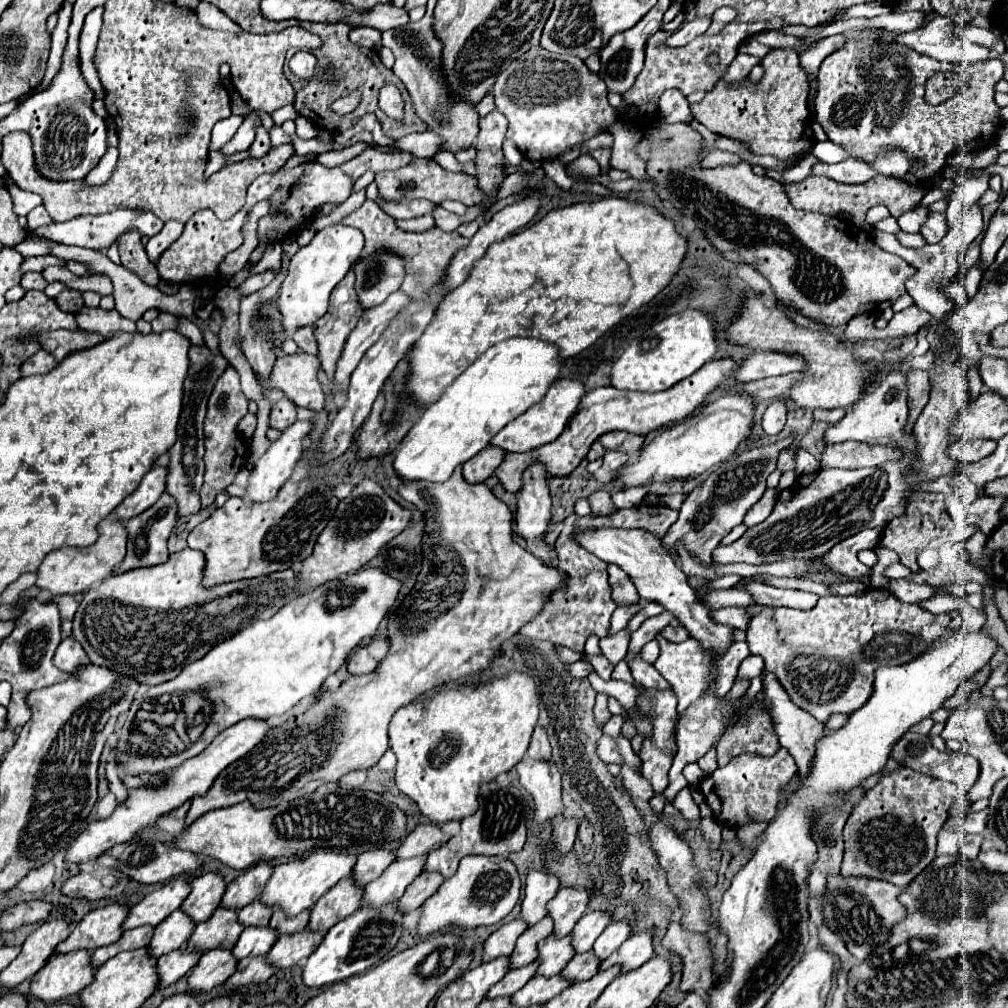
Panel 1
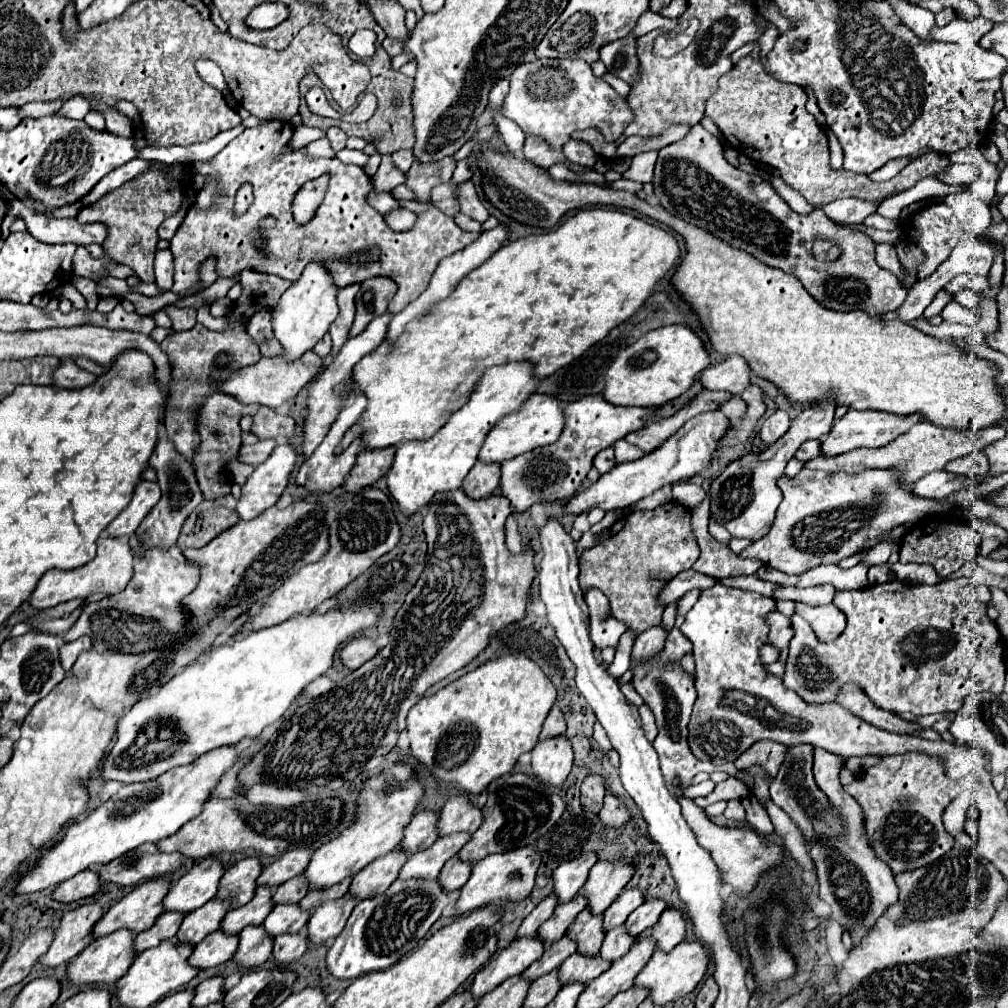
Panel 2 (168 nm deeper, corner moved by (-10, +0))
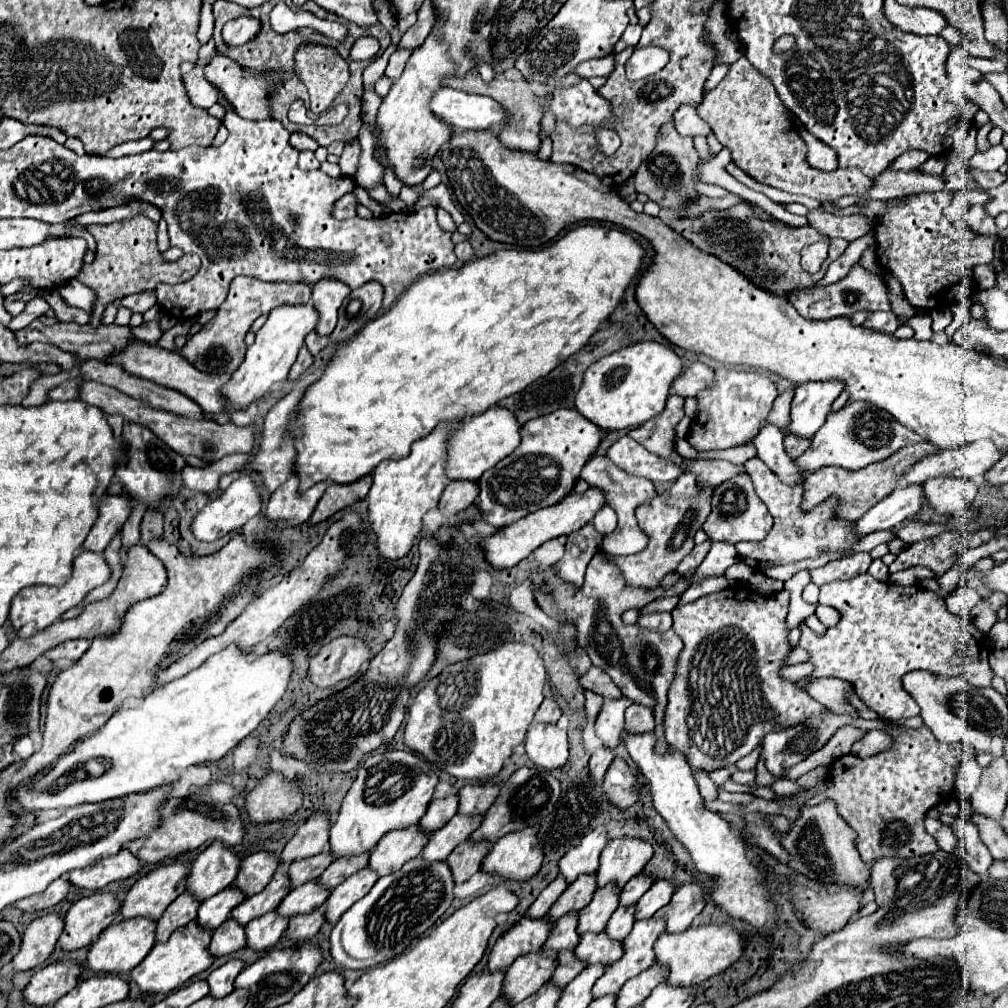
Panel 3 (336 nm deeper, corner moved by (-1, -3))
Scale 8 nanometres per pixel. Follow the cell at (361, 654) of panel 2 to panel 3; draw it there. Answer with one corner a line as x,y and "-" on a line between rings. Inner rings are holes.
339,636
323,646
319,654
311,660
309,678
321,688
333,686
343,678
359,674
367,660
369,652
361,638

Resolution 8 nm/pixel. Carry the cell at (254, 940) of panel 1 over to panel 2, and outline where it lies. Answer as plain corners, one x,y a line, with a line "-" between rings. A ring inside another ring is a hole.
282,903
272,909
264,921
264,927
274,937
280,933
296,933
306,927
310,915
312,911
300,911
298,903

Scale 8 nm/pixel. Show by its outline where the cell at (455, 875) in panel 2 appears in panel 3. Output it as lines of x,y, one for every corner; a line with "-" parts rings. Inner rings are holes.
463,842
449,854
447,866
453,874
455,884
465,882
475,872
479,872
479,862
483,860
483,854
487,854
487,850
487,842
475,842
475,846
471,846
471,842

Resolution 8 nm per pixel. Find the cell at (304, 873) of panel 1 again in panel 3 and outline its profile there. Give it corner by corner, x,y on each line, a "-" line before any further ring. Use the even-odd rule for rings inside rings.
387,750
383,754
369,756
359,766
357,778
343,798
339,816
331,826
329,852
333,858
337,860
369,852
387,832
415,826
427,810
437,780
437,774
427,770
427,762
411,752

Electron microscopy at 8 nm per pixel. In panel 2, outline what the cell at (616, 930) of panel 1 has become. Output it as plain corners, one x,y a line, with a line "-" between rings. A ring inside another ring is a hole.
646,899
636,911
630,913
630,917
626,919
626,927
630,931
630,935
640,935
642,931
646,931
648,927
652,927
656,923
656,919
660,917
660,913
666,909
666,901
664,899

